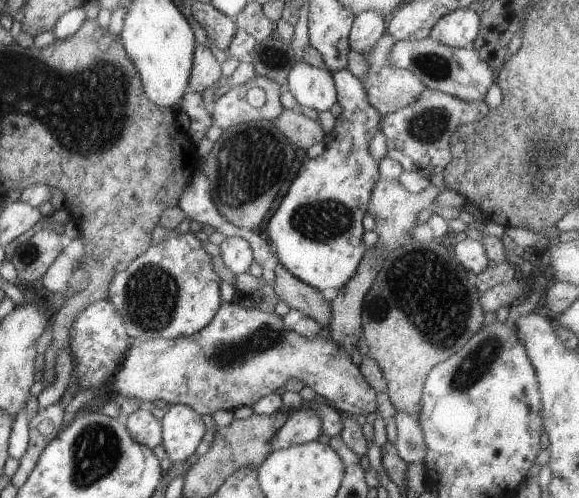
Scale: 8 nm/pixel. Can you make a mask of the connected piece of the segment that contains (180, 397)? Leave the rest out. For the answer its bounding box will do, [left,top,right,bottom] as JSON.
[112,302,376,419]

